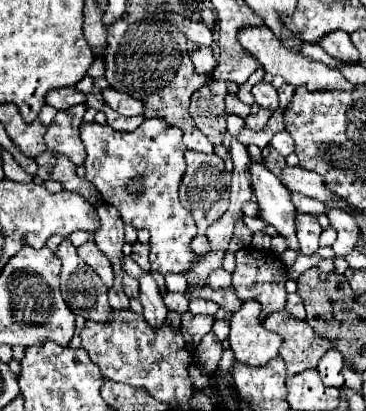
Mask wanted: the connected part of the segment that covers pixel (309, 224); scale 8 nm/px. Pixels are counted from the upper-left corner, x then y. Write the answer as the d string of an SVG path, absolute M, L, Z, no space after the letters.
M297 211L295 233L297 233L297 239L299 239L299 243L301 243L301 253L303 253L303 255L313 255L313 253L317 253L317 249L319 249L321 225L317 223L315 215Z

